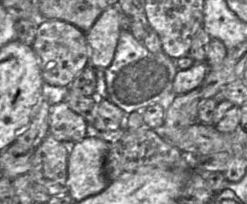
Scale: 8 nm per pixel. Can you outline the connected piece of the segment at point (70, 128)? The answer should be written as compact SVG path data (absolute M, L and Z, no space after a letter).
M64 101L52 104L49 110L49 134L63 143L76 143L87 137L86 120Z

